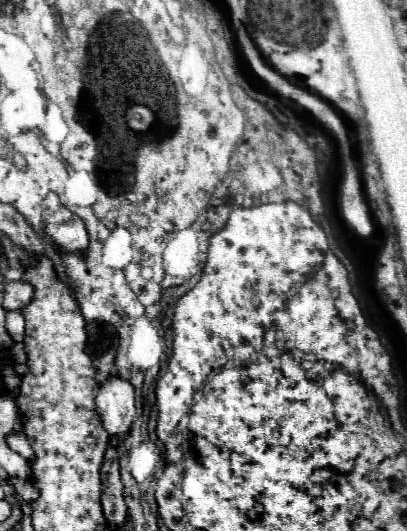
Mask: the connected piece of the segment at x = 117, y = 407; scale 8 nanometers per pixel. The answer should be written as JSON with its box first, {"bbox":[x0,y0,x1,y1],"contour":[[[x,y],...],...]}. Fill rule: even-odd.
{"bbox":[96,377,137,435],"contour":[[[120,377],[106,379],[96,395],[96,413],[110,435],[128,433],[137,416],[134,387]]]}

